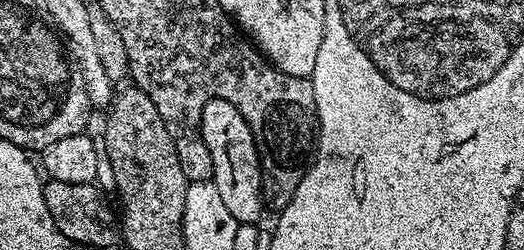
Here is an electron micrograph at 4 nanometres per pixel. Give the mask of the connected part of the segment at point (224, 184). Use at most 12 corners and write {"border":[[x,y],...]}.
{"border":[[204,107],[214,186],[239,225],[264,214],[262,160],[244,115]]}

